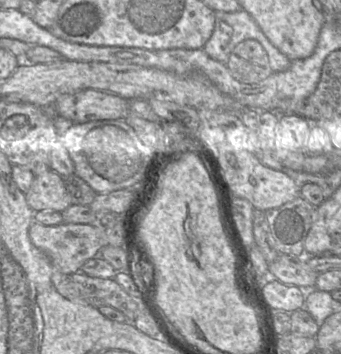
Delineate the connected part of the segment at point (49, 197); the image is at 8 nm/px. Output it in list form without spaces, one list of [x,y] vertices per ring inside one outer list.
[[[53,170],[37,174],[25,197],[34,212],[63,212],[72,205],[64,178]]]

